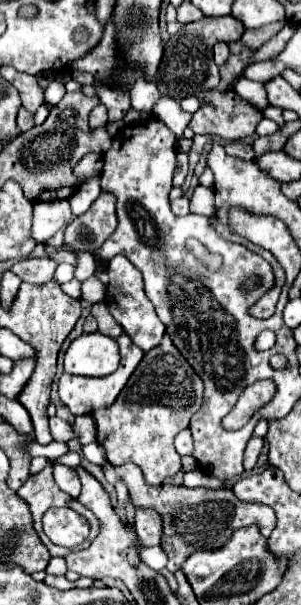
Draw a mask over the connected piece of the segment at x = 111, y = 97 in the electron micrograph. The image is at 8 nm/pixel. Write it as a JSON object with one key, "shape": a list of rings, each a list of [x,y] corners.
{"shape":[[[93,84],[97,90],[97,98],[101,104],[109,110],[109,122],[119,122],[131,108],[129,104],[129,92],[111,92],[111,88],[99,88],[99,84]]]}

